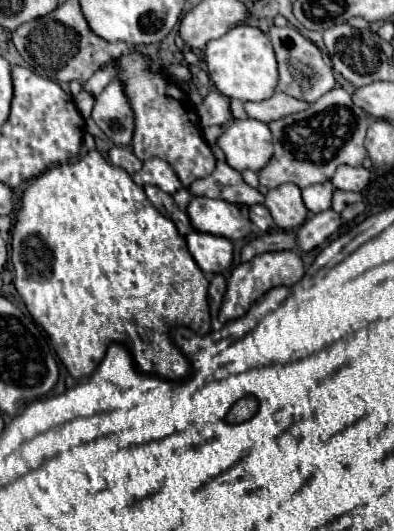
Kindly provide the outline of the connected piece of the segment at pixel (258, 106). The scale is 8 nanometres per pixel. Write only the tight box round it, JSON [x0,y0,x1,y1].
[245,91,309,123]

